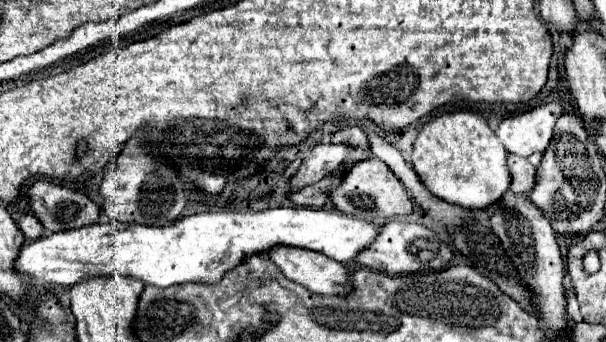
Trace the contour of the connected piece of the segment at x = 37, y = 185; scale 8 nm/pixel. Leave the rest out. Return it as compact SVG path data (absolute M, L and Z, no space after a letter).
M34 180L28 188L28 204L34 212L34 216L42 222L42 226L48 232L60 232L60 230L72 230L72 228L80 228L80 226L88 226L92 222L98 222L100 216L100 208L84 194L62 186L62 184L54 184L50 180Z

